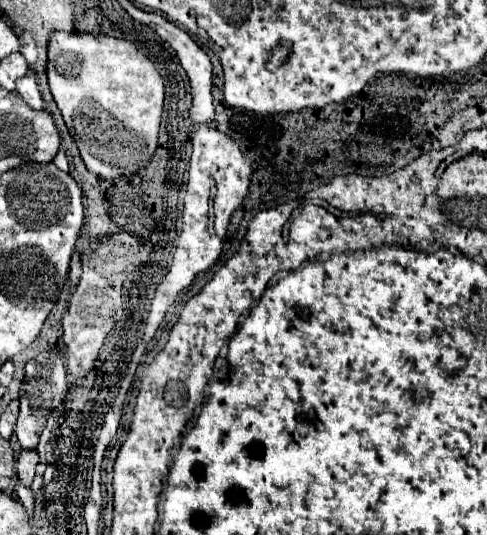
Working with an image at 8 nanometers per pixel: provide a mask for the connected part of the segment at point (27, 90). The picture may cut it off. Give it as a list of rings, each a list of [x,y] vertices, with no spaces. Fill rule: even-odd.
[[[32,74],[20,78],[16,86],[18,86],[20,96],[24,98],[24,102],[26,102],[30,108],[34,108],[34,110],[42,110],[42,96],[40,96],[38,84],[36,84],[36,80],[34,80]]]

